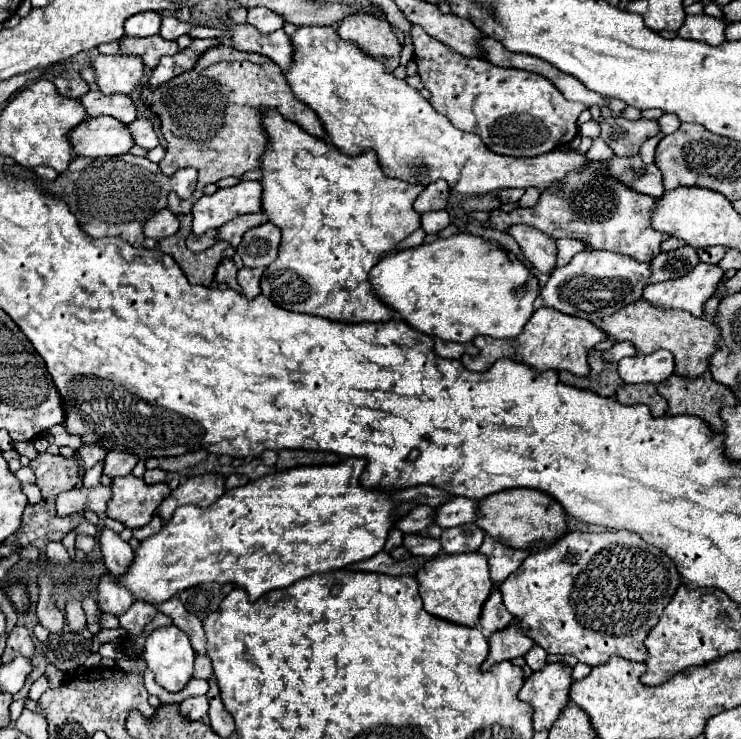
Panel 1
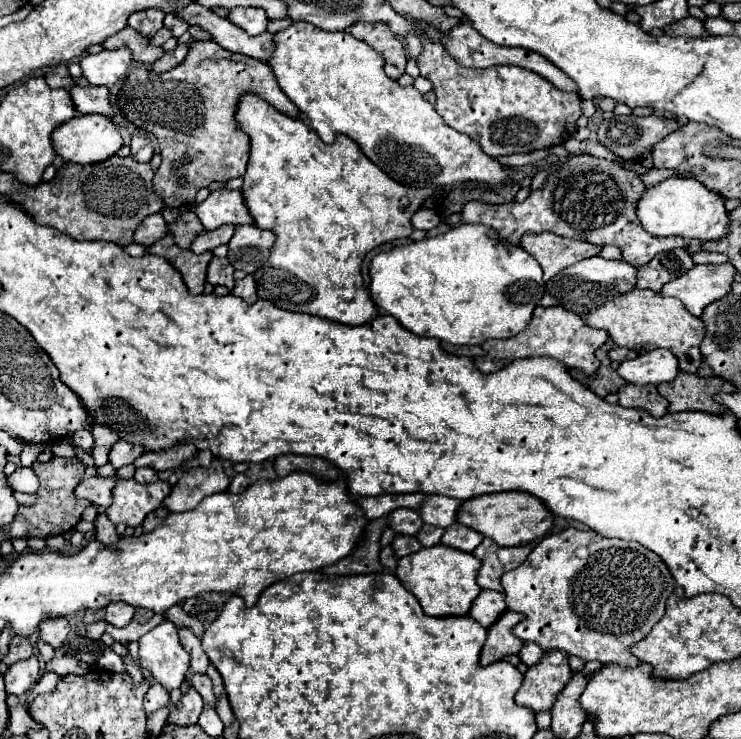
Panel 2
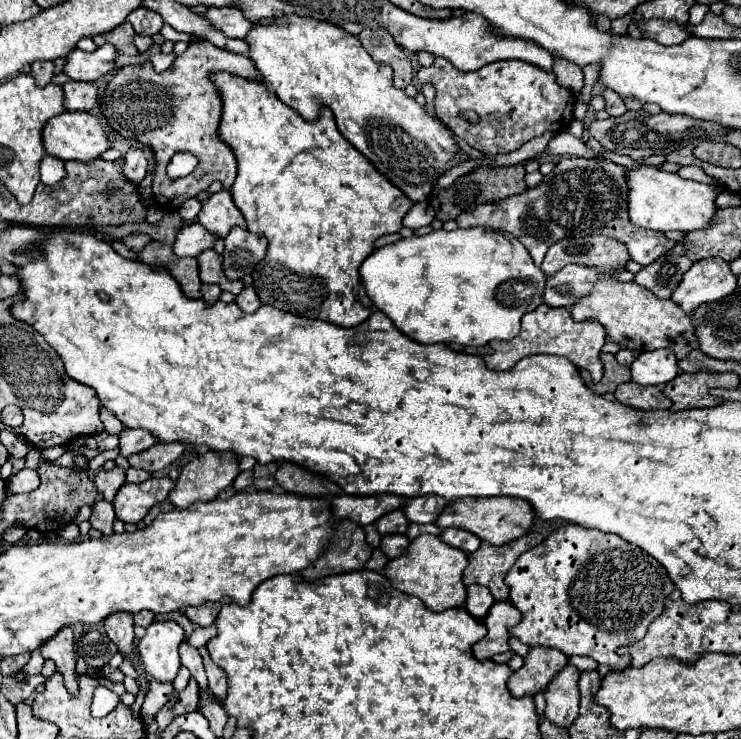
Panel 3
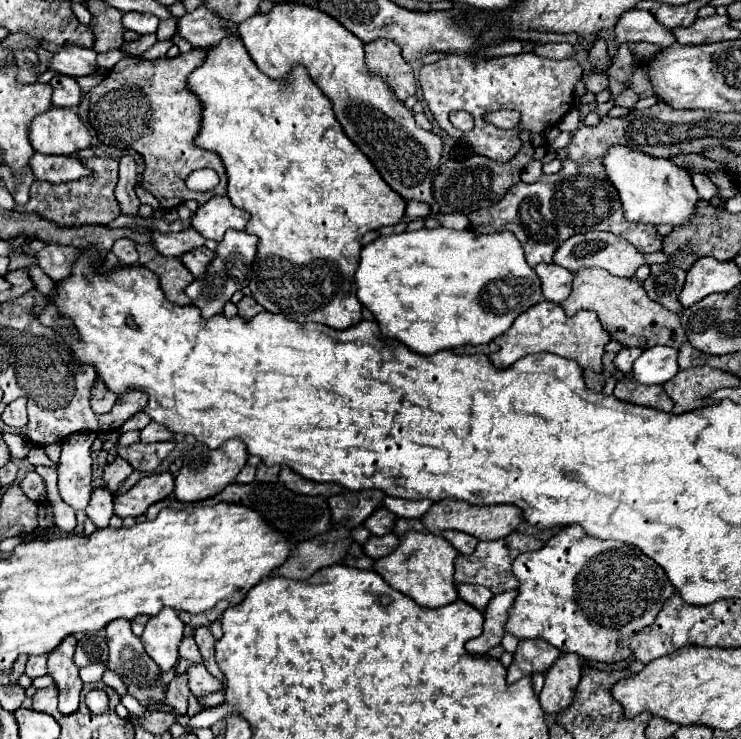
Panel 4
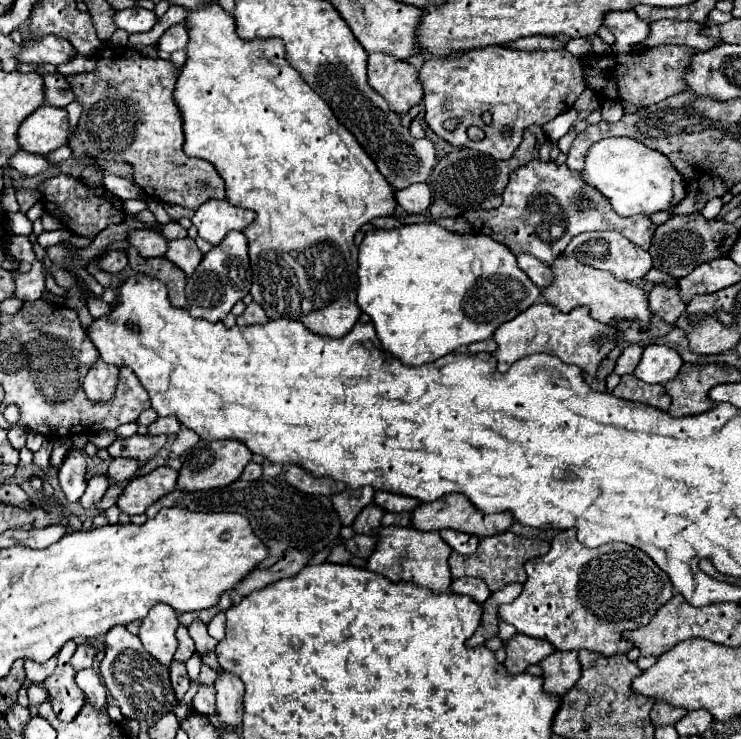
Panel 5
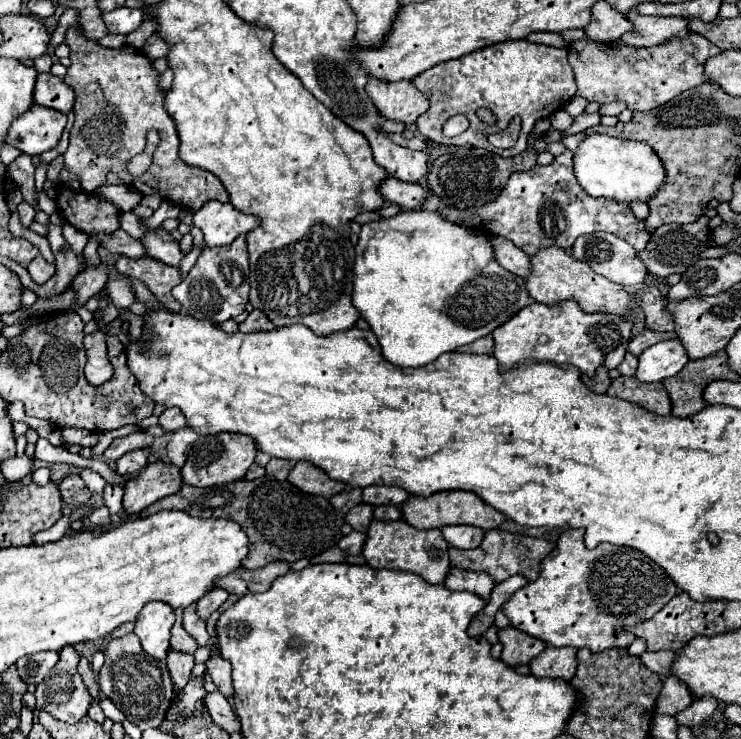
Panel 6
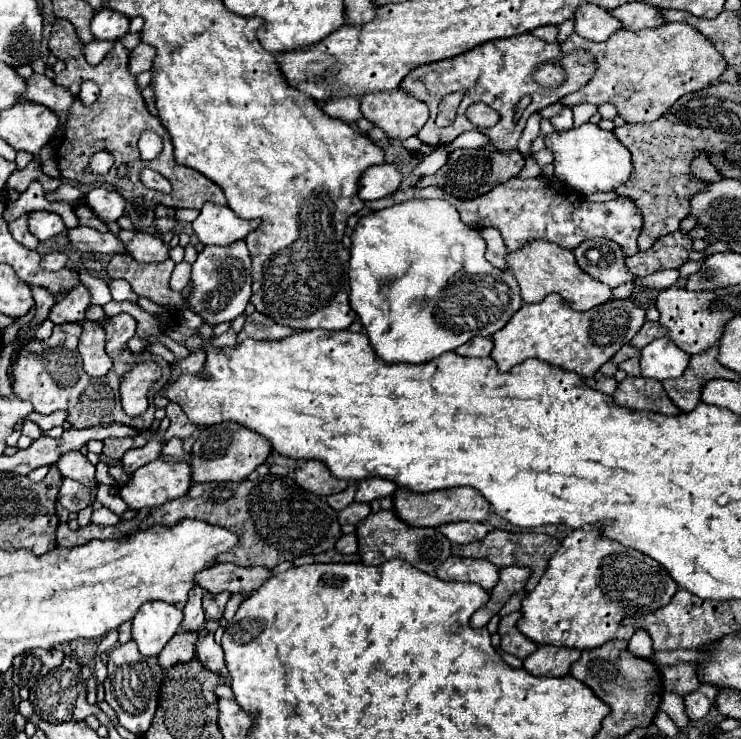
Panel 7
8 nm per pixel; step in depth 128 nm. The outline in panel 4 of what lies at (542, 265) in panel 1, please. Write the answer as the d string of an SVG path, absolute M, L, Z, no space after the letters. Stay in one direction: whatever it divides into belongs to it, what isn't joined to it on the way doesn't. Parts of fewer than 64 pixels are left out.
M586 232L586 234L576 234L572 238L568 238L564 244L560 244L560 248L556 250L554 256L554 264L564 266L572 272L580 270L580 268L604 268L610 274L616 276L624 276L624 278L632 278L636 268L642 264L664 264L668 260L668 256L664 256L664 252L656 252L656 254L640 254L626 238L616 236L612 232Z

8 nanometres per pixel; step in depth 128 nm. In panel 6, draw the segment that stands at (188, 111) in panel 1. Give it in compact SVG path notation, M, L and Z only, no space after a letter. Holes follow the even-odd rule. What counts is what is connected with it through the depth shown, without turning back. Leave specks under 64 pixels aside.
M72 26L66 32L64 42L70 46L72 60L64 82L70 84L76 94L76 122L70 132L70 146L64 152L64 164L78 176L86 192L96 192L102 184L106 184L106 174L112 170L140 194L158 194L162 200L188 210L198 210L208 200L228 202L226 188L212 172L180 160L178 130L172 116L164 108L164 90L160 88L160 74L152 66L152 60L132 46L116 50L104 48L98 42L80 36L78 26ZM148 130L156 130L160 142L152 156L150 168L140 178L134 178L126 170L126 164L146 148Z

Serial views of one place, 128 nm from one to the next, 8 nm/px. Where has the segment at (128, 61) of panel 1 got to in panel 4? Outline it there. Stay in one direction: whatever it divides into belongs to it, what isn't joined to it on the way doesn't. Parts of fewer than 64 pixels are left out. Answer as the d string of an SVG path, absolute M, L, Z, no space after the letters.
M68 46L62 48L54 54L50 68L58 74L66 74L72 78L88 76L98 72L98 62L96 62L98 52L94 48L78 48L78 46Z

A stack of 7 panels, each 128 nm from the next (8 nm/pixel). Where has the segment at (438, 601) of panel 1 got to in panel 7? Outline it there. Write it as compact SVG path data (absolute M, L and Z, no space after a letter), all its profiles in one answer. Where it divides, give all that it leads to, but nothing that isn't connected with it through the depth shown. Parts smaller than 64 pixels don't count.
M380 510L376 514L370 514L356 528L356 534L358 534L358 554L362 556L362 562L370 566L378 566L388 560L400 558L426 574L434 574L436 568L440 568L440 564L444 564L444 560L450 556L452 548L448 538L444 538L442 532L438 532L436 528L412 528L404 524L392 510Z

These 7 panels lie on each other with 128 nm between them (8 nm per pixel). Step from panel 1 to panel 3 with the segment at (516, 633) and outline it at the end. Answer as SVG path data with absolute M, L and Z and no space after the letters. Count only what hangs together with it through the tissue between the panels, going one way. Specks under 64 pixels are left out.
M496 602L488 616L484 618L484 624L488 628L488 634L474 644L474 656L478 660L490 660L494 654L510 652L510 626L516 626L522 620L520 612L510 602Z

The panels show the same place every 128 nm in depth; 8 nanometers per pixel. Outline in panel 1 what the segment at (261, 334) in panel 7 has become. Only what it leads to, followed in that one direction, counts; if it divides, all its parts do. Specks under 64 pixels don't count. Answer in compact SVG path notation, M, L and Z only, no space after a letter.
M242 268L238 270L238 284L242 286L242 292L246 298L254 298L260 294L260 276L262 276L264 268L256 268L256 270L248 270L248 268Z

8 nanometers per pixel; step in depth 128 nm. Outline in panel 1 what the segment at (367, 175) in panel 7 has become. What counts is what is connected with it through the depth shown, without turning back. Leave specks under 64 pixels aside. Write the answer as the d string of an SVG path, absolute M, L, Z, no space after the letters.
M446 210L422 214L422 230L424 230L426 234L438 234L438 232L444 230L448 224L450 224L450 214L448 214Z

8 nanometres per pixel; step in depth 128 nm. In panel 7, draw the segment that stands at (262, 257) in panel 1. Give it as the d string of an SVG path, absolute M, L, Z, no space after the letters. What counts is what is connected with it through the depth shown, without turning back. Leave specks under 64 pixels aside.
M236 240L228 246L204 246L192 264L192 292L188 294L188 306L210 326L240 316L250 300L250 264L252 258L244 240Z

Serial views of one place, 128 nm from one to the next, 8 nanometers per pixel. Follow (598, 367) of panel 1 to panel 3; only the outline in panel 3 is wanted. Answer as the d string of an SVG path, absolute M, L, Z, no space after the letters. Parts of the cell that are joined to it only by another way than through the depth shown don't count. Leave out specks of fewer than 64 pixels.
M600 354L600 360L604 364L604 376L602 376L602 380L598 384L592 382L592 378L590 378L590 374L586 370L580 370L582 380L586 382L586 386L592 392L596 392L596 394L614 392L620 384L624 384L624 382L630 380L630 368L618 364L616 358L614 358L614 354Z

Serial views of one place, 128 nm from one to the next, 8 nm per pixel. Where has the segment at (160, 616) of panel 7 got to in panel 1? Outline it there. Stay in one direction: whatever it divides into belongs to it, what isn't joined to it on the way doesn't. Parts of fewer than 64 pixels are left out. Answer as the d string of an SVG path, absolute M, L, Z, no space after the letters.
M176 626L154 630L146 638L142 658L154 672L156 682L168 692L180 692L192 680L194 650L188 636Z

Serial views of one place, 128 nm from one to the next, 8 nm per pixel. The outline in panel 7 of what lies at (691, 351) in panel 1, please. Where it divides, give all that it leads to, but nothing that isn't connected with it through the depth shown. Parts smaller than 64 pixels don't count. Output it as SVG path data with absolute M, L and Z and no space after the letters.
M536 240L536 242L526 244L518 252L510 252L508 254L508 270L518 280L524 302L542 302L548 294L556 292L564 300L568 300L568 304L574 310L590 310L590 308L600 306L614 298L612 288L608 288L606 284L600 284L596 278L588 276L582 268L578 268L576 258L570 250L564 250L552 242Z

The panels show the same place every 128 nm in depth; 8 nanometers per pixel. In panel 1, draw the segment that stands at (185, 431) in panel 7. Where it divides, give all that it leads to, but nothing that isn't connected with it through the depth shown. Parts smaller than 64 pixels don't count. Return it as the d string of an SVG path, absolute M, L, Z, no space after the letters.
M108 452L104 458L104 470L102 474L116 478L116 476L128 476L132 468L136 466L138 458L128 452Z

